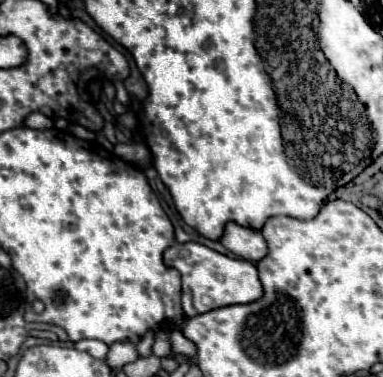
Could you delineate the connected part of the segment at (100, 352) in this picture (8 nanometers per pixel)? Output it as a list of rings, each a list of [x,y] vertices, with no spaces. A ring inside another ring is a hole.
[[[84,339],[84,351],[94,358],[103,359],[107,355],[109,347],[99,340]]]

